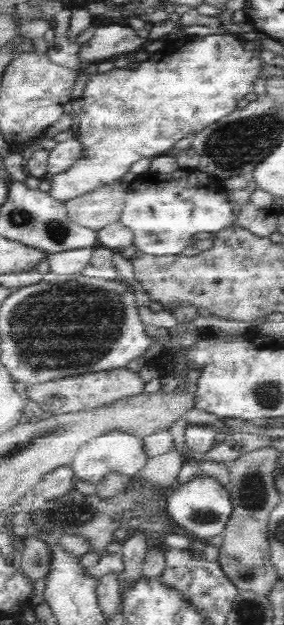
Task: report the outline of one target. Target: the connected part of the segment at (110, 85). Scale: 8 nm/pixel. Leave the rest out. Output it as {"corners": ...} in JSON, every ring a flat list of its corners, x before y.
{"corners":[[224,33,224,34,209,34,206,36,194,36,188,38,188,43,182,43,180,49,172,51,172,53,160,54,158,57,152,57,144,62,140,62,140,66,136,69,129,69,128,67,117,66,113,70,103,74,92,74,86,82,86,86,83,89,81,96,82,108,79,113,80,121,78,125,78,132,76,139,80,142,82,146,82,151,78,155,78,159,74,160,74,163,70,167,66,168,66,171,53,175,50,181,50,191,47,195,50,195,55,201,66,203,70,199,76,199,82,195,88,195,92,191,98,191,102,189,101,187,106,187,114,185,114,183,119,183,120,178,124,177,132,165,134,165,140,159,151,159,161,156,162,154,171,153,174,151,174,145,176,141,192,135,208,127,210,123,214,123,222,117,226,117,228,113,236,109,236,104,238,101,244,98,244,96,251,91,251,84,256,79,256,77,265,77,261,75,261,67,264,64,259,60,259,55,257,51,246,51,241,46,241,39,237,36]]}

